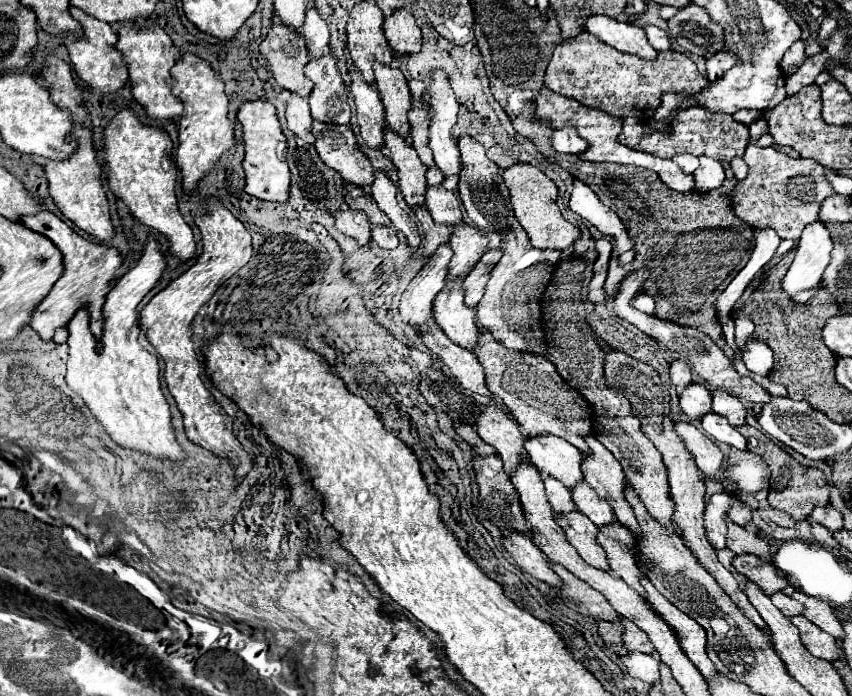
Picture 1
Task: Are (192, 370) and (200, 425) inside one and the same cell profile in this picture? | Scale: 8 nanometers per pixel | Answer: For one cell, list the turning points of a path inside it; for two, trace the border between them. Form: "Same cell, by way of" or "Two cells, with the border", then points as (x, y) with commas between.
Same cell, by way of (196, 411)

